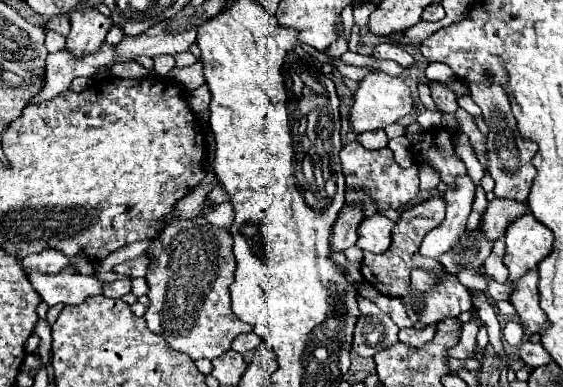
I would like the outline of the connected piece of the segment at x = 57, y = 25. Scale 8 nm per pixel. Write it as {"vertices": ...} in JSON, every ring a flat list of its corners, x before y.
{"vertices":[[54,16,44,24,44,30,54,30,54,32,66,36,70,30,70,20,66,16]]}

